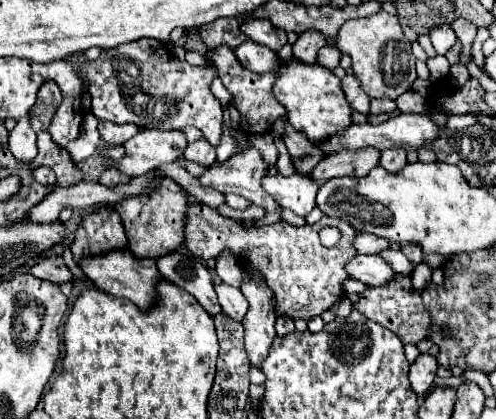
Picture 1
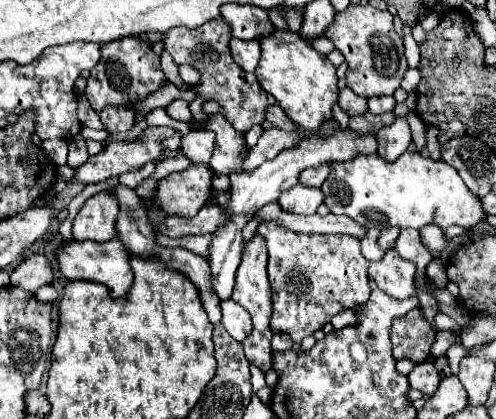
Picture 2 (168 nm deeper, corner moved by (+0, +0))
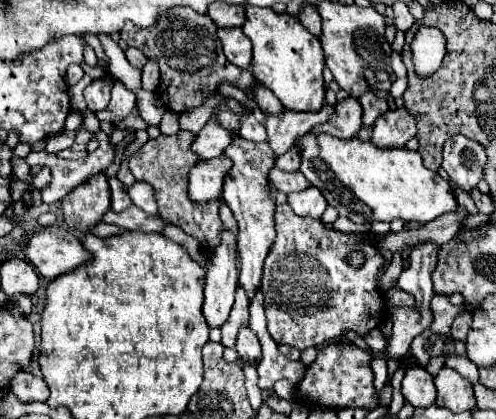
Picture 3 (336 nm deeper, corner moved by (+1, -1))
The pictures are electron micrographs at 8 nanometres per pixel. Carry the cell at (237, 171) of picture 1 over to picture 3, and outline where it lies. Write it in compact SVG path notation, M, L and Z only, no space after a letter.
M324 106L320 112L292 112L286 110L282 118L266 118L264 126L268 132L268 144L274 150L274 156L280 156L284 152L288 152L296 140L304 134L308 134L314 126L324 124L324 120L328 120L328 116L334 112L332 106Z

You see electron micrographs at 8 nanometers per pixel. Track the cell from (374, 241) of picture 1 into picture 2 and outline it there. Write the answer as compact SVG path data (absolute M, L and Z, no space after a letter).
M387 227L387 229L381 233L381 237L379 237L379 247L381 247L383 251L391 249L391 247L395 245L397 237L399 237L399 229L397 229L397 227Z

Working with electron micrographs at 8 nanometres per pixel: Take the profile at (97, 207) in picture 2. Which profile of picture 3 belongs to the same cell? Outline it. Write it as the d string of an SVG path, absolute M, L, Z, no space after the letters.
M94 176L88 184L80 184L62 200L64 220L70 228L88 232L102 222L104 212L110 210L110 186L106 176Z

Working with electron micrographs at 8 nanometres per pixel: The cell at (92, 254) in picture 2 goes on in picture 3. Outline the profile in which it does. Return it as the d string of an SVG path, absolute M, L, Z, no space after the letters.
M58 226L36 232L24 248L24 254L26 260L50 280L84 266L92 258L82 246L82 240Z

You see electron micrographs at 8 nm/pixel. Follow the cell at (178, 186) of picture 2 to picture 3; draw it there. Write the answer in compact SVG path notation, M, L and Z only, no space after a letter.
M226 156L200 160L200 164L188 172L188 198L192 202L208 202L220 198L222 182L230 166L232 162Z

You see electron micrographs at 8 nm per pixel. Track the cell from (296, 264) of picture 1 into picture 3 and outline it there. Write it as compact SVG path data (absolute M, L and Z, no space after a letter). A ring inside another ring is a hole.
M288 204L276 206L274 212L276 242L272 244L262 276L264 308L268 318L268 332L276 344L288 344L296 350L322 344L338 336L344 328L356 330L360 336L380 326L382 310L386 316L386 302L374 286L382 254L356 240L354 234L326 230L322 220L300 218ZM352 252L364 254L362 266L352 266L348 256Z

